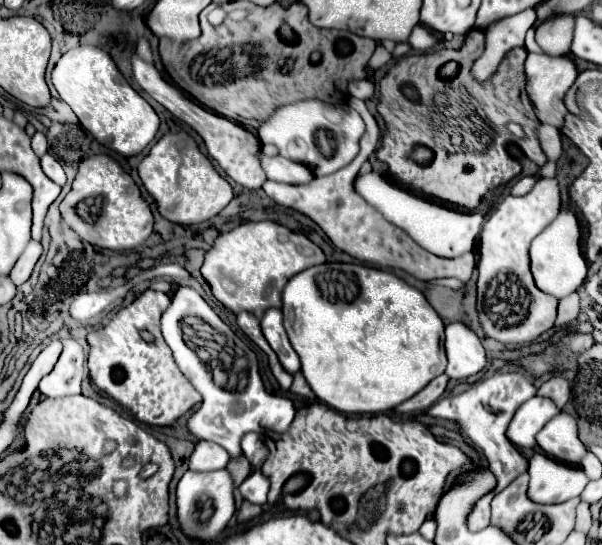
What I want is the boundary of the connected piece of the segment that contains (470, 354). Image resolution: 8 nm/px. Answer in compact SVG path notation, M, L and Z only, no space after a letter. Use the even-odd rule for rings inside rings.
M453 322L445 328L445 374L453 380L465 380L487 364L481 340L461 322Z

